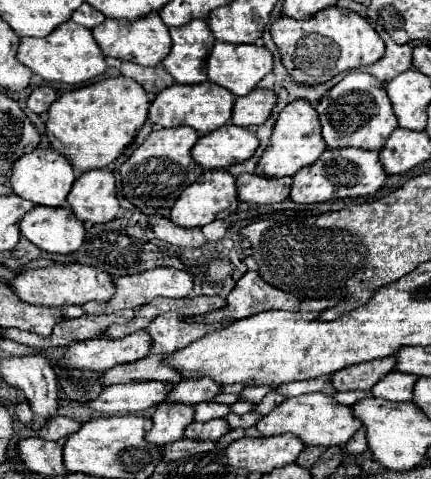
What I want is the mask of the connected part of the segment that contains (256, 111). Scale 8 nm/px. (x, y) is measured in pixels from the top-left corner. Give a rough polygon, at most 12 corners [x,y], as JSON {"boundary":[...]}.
{"boundary":[[253,89],[235,99],[231,121],[259,127],[271,115],[277,95]]}

